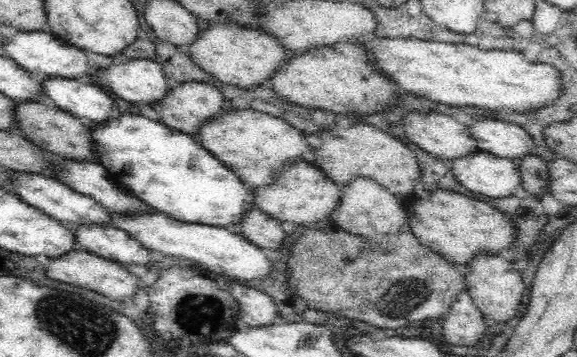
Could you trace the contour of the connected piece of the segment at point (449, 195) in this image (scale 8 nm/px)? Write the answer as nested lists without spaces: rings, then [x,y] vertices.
[[[447,190],[430,193],[429,200],[402,200],[409,211],[410,231],[423,246],[441,254],[458,268],[468,266],[479,256],[498,256],[503,250],[516,248],[514,223],[488,200],[470,198]]]

